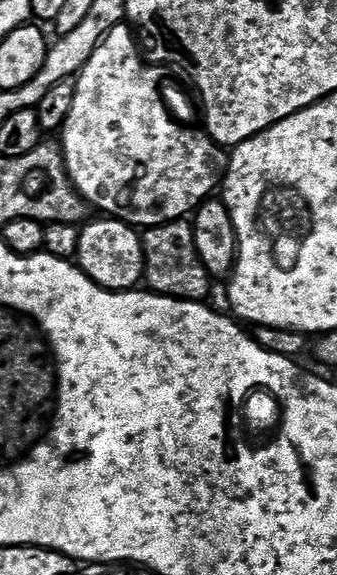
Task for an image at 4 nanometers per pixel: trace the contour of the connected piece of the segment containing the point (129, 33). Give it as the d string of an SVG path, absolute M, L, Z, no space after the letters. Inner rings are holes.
M122 23L115 26L95 47L89 62L81 69L75 78L77 90L75 91L75 103L71 107L71 115L65 120L64 129L60 130L59 148L65 154L65 170L69 172L69 178L73 180L73 187L81 194L90 206L102 209L102 214L110 218L126 221L127 224L134 227L152 227L155 225L166 225L169 221L179 221L188 218L196 210L202 201L210 196L209 193L213 188L218 188L219 178L223 173L223 149L222 146L216 145L213 138L204 132L196 133L193 129L184 129L179 122L173 121L174 114L166 105L166 101L157 101L157 81L162 85L170 84L171 77L168 72L163 72L160 77L149 77L146 73L149 65L147 61L141 58L141 53L137 50L137 41L134 30L128 24Z

